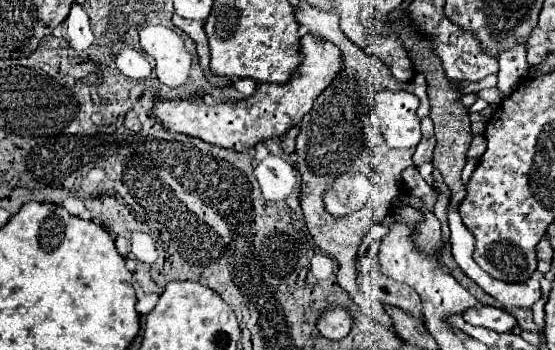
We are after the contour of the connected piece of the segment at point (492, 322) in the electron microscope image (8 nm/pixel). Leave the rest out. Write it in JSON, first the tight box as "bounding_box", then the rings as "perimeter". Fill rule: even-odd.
{"bounding_box":[462,305,516,333],"perimeter":[[[478,305],[478,307],[470,307],[462,313],[464,321],[470,323],[470,325],[476,325],[476,327],[486,327],[490,331],[496,331],[496,333],[506,333],[506,331],[512,331],[512,327],[516,325],[516,319],[502,311],[502,309],[496,309],[496,307],[486,307],[486,305]]]}

